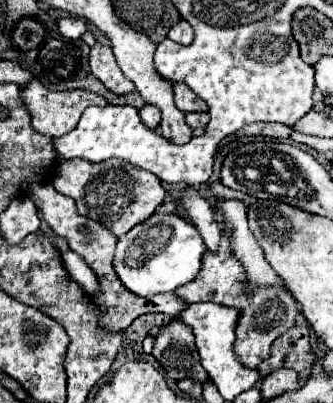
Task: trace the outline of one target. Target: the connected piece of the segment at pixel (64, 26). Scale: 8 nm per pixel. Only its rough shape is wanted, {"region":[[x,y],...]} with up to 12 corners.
{"region":[[76,16],[58,20],[58,30],[68,40],[78,40],[86,24]]}

